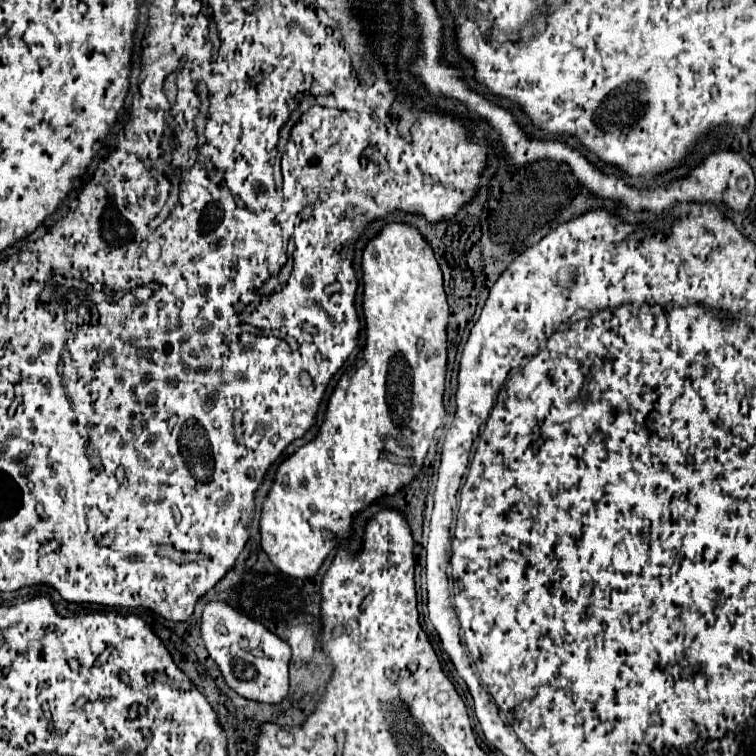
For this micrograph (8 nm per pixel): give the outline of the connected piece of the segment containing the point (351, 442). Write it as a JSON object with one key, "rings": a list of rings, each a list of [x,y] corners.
{"rings":[[[388,223],[380,235],[368,241],[362,271],[366,347],[360,351],[360,359],[364,365],[356,371],[346,371],[340,377],[328,401],[326,419],[318,437],[300,447],[278,467],[272,489],[262,505],[262,549],[284,575],[296,579],[316,577],[324,559],[336,547],[336,539],[348,539],[352,535],[354,517],[364,511],[366,505],[380,497],[392,497],[418,479],[434,431],[446,415],[442,397],[448,363],[448,301],[442,285],[442,271],[434,259],[432,247],[418,229]]]}

